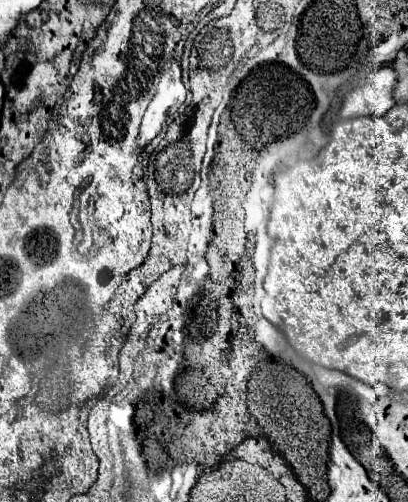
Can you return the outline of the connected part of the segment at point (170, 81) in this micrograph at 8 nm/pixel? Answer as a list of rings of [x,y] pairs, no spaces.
[[[176,61],[168,63],[168,69],[164,69],[162,79],[158,83],[158,93],[152,99],[150,107],[146,109],[146,115],[142,119],[140,135],[138,135],[138,147],[146,147],[160,131],[164,121],[170,117],[170,113],[178,111],[178,107],[186,99],[186,89],[180,79],[180,67]]]

